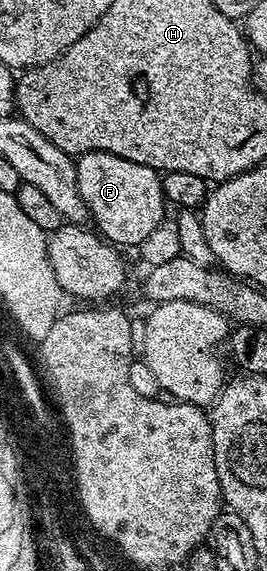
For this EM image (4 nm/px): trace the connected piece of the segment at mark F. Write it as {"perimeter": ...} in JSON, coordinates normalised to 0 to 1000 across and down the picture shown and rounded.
{"perimeter":[[[404,266],[311,268],[281,280],[281,296],[303,347],[318,347],[318,361],[341,370],[341,385],[382,419],[434,431],[513,431],[610,391],[610,317],[584,296],[528,291],[528,284],[483,284],[483,277],[438,277],[438,270]]]}

